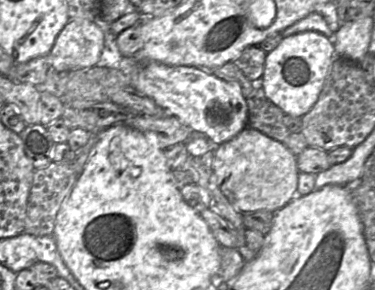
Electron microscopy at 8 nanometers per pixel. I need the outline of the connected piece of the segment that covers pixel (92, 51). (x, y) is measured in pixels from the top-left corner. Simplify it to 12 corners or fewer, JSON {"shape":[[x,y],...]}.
{"shape":[[72,18],[49,53],[69,72],[97,65],[105,44],[100,24]]}

